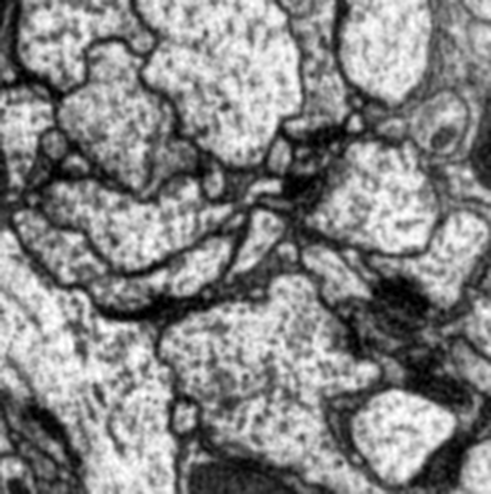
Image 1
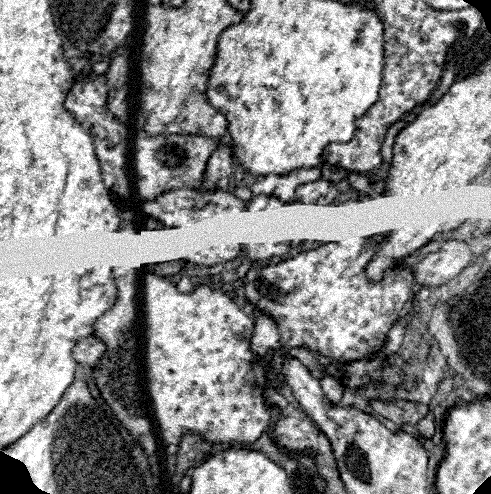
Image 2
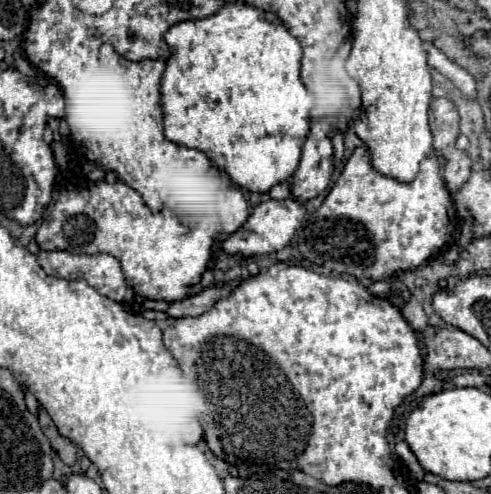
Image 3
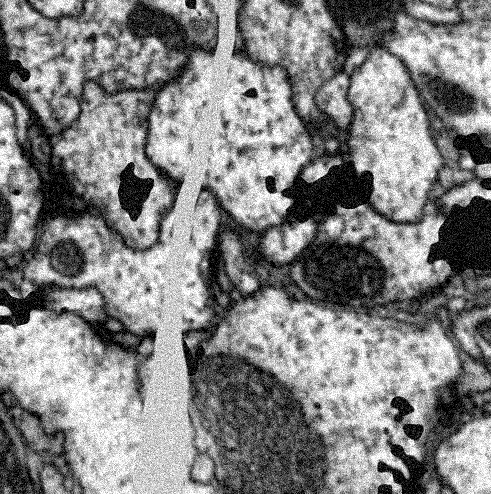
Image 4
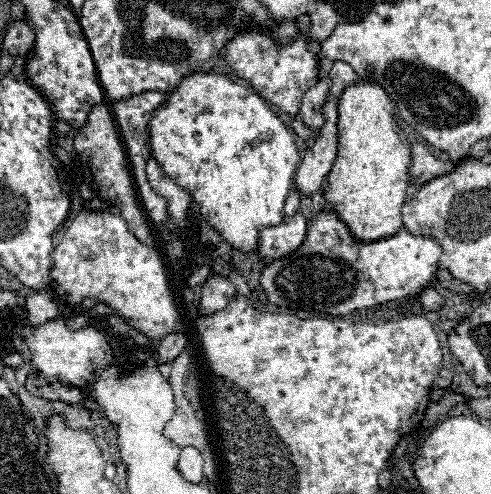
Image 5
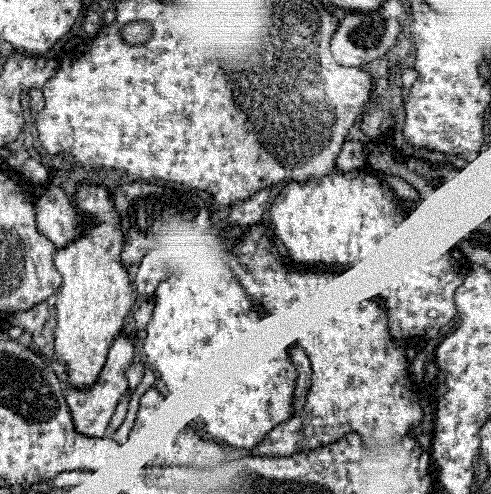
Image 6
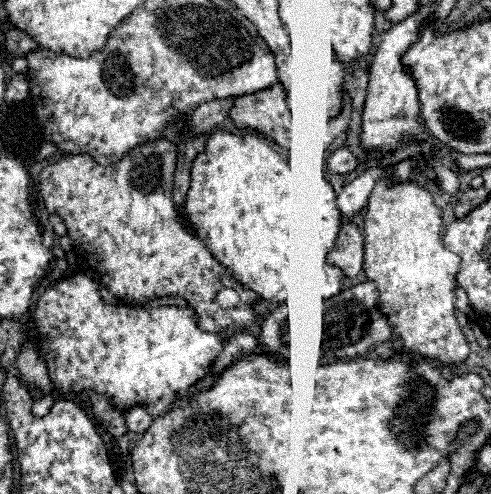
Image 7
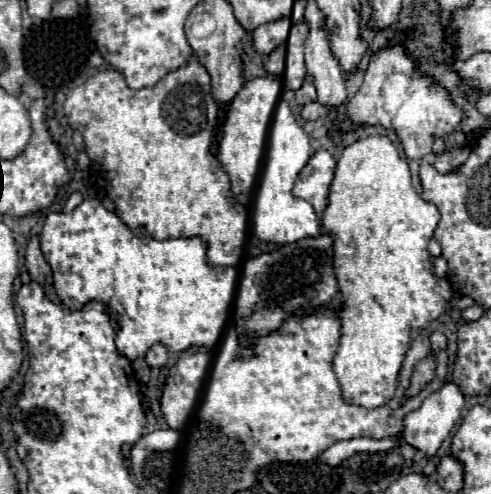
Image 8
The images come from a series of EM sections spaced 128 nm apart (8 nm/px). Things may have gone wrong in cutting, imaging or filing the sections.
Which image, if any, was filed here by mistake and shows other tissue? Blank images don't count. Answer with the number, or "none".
none

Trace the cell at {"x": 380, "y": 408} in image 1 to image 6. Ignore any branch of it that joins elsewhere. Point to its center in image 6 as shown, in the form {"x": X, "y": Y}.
{"x": 32, "y": 7}

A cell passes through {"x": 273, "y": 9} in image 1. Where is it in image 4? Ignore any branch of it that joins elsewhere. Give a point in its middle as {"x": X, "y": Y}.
{"x": 232, "y": 128}

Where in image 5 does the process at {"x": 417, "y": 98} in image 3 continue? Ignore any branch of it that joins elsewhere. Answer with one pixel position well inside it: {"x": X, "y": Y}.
{"x": 367, "y": 186}

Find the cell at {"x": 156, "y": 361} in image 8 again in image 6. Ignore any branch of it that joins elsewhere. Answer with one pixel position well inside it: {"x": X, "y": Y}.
{"x": 353, "y": 155}

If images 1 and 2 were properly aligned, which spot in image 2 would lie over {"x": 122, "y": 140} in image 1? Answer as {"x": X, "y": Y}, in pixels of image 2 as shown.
{"x": 171, "y": 70}

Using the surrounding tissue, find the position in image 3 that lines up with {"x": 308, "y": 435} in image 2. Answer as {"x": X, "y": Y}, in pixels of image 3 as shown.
{"x": 453, "y": 338}

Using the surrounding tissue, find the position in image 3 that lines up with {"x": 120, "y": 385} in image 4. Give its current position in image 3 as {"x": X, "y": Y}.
{"x": 139, "y": 358}

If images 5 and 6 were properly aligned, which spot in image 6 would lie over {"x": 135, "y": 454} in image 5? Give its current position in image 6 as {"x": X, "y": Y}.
{"x": 394, "y": 74}

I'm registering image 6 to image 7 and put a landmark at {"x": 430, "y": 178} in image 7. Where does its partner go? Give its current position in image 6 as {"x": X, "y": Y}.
{"x": 65, "y": 344}

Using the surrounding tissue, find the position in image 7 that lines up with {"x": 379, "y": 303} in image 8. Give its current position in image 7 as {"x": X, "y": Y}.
{"x": 414, "y": 359}

